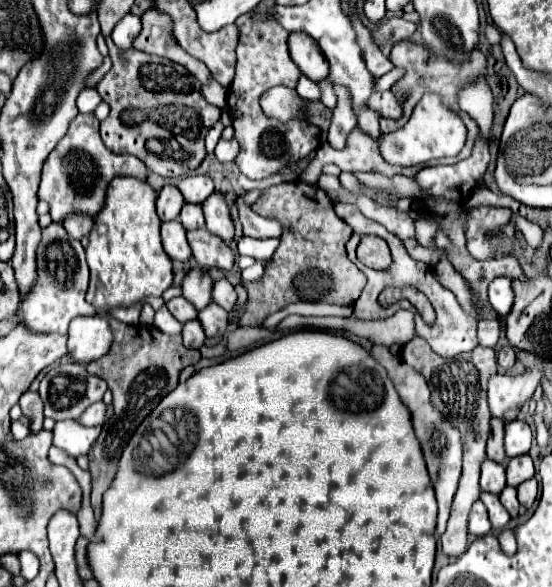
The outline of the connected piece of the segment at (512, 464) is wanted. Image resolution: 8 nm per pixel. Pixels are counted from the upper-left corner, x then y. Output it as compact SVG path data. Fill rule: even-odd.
M529 454L515 456L509 460L509 464L507 464L507 486L517 488L521 482L525 482L533 476L535 476L535 468L533 468L533 460Z

